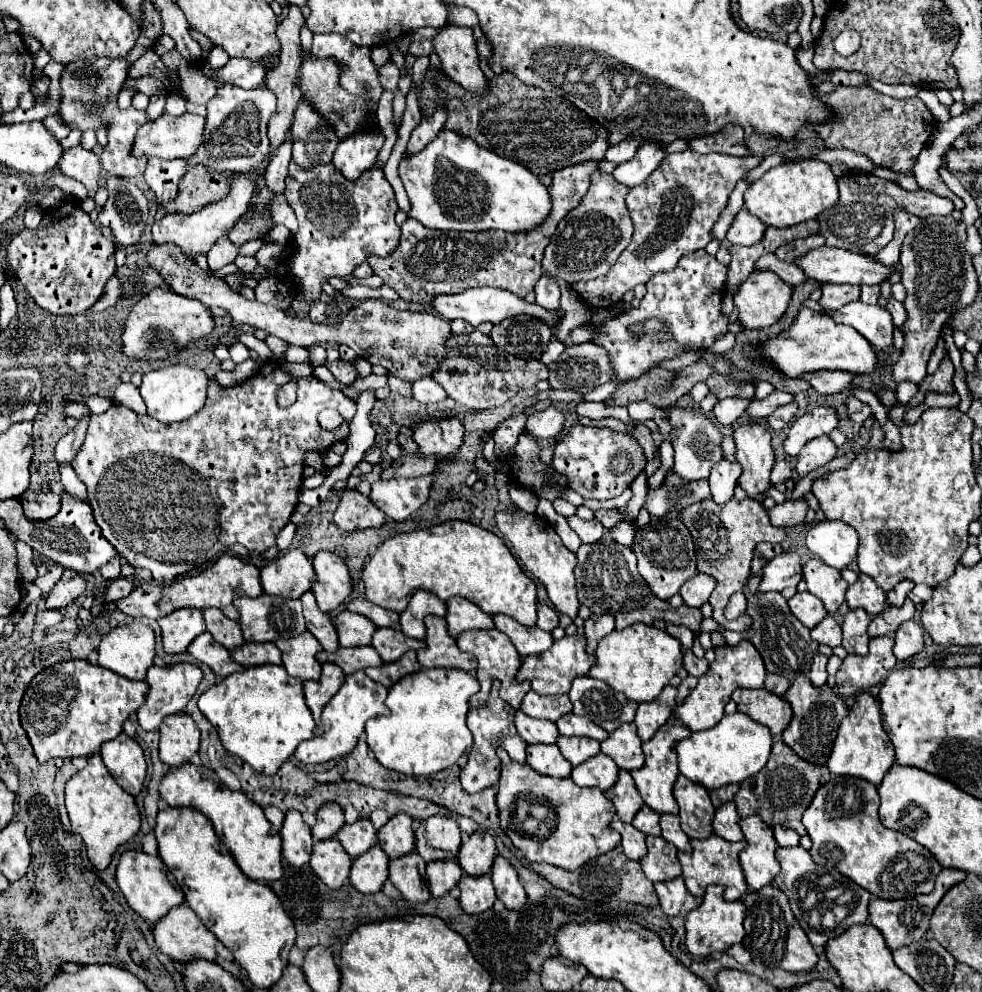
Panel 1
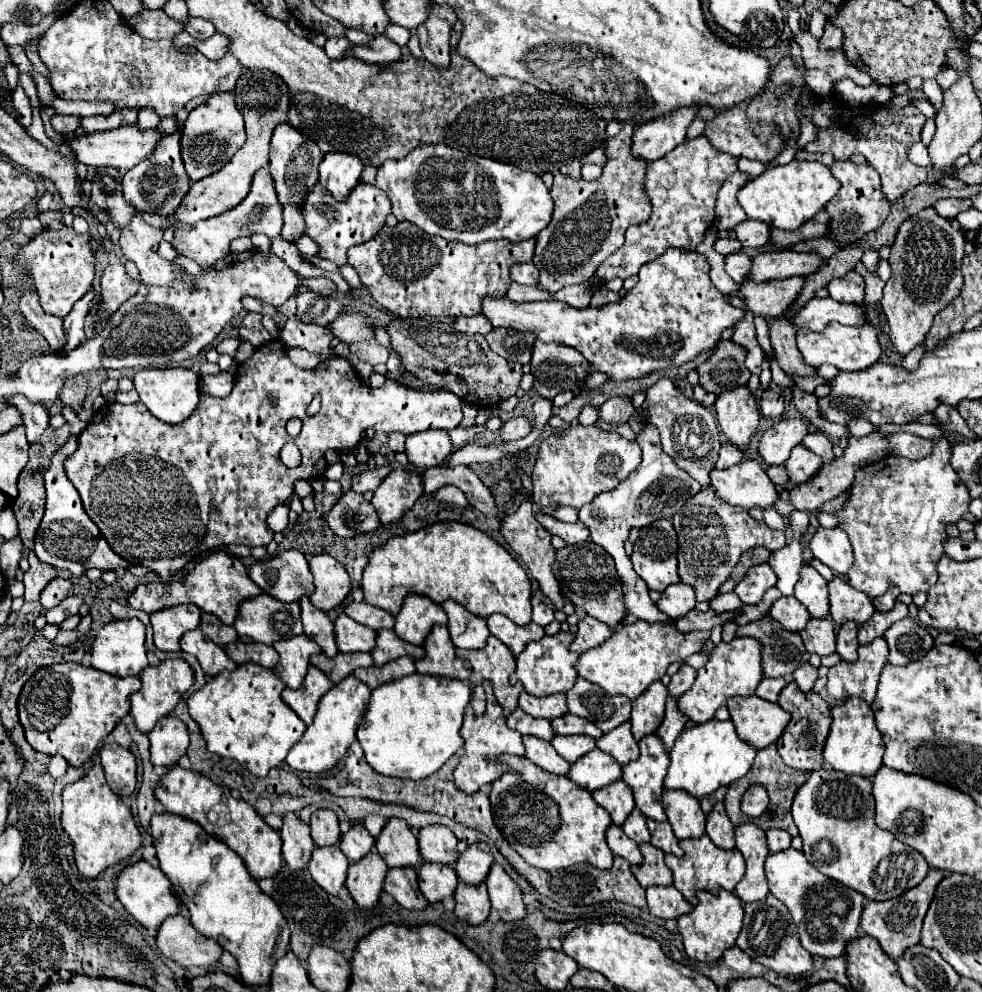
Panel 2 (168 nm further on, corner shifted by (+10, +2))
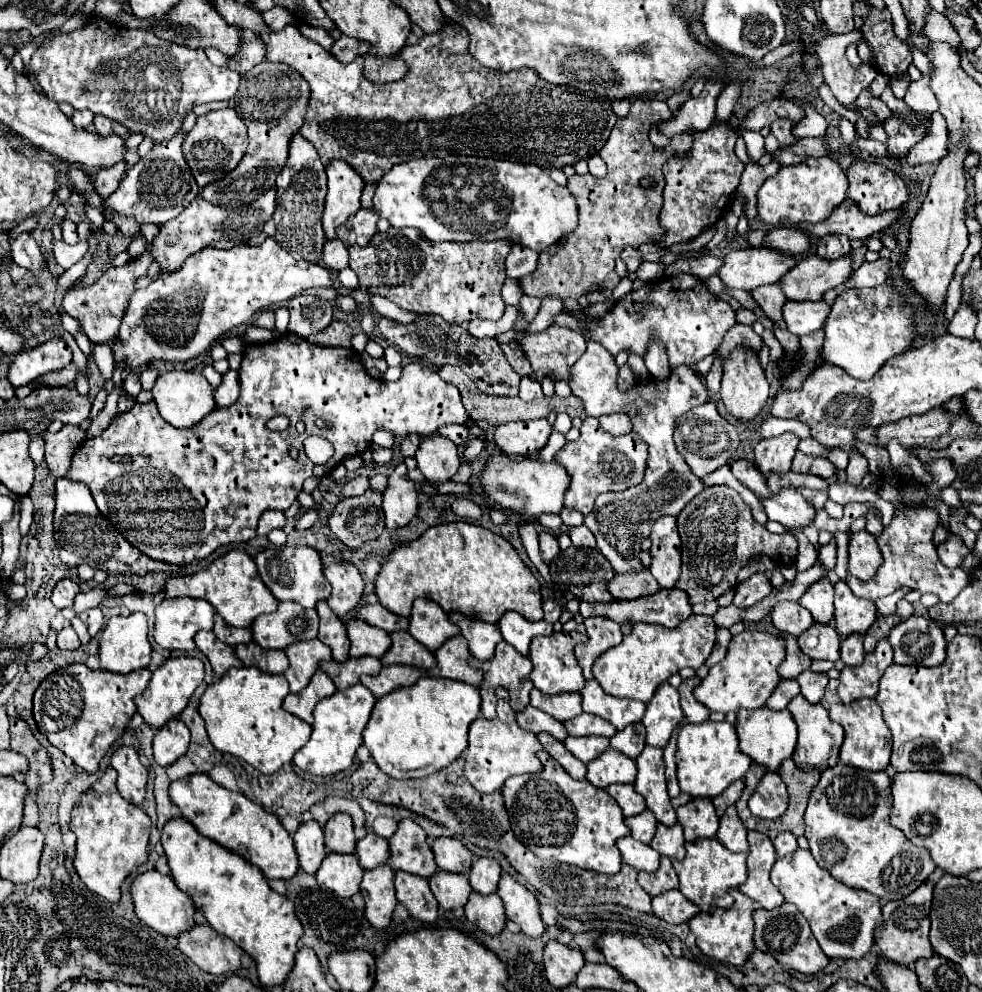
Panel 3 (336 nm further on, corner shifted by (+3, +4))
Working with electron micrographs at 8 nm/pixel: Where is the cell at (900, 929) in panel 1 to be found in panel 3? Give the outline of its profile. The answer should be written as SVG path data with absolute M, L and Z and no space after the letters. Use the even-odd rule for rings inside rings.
M926 880L922 882L922 886L918 886L918 890L914 890L914 894L908 894L898 902L886 902L882 906L884 924L878 926L878 930L874 930L874 940L884 958L904 966L912 966L918 958L930 958L934 954L932 944L928 940L928 930L930 930L928 914L932 906L932 890L934 890L934 880Z

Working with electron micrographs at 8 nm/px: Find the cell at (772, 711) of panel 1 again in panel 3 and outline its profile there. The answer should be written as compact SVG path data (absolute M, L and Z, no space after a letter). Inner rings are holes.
M766 706L758 708L758 710L738 710L736 712L736 732L738 732L738 740L740 740L740 750L744 754L748 754L754 762L764 764L768 770L778 770L780 762L784 758L790 758L796 746L796 726L794 720L790 718L788 710L770 710Z

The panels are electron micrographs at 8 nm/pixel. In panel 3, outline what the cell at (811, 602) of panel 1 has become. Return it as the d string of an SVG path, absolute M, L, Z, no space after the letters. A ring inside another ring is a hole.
M780 602L772 610L772 622L778 630L788 632L792 636L800 636L806 628L814 624L812 614L804 610L798 602Z

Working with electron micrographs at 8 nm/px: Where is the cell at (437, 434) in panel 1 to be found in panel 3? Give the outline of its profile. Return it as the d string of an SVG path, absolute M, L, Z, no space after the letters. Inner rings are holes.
M440 434L422 438L416 450L416 460L418 460L418 470L432 484L448 482L460 466L456 444Z

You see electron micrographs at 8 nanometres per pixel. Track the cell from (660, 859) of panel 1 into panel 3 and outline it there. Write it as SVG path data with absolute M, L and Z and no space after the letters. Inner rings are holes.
M660 858L660 866L654 874L646 874L646 872L640 872L638 874L638 884L650 894L650 896L656 896L656 894L662 894L666 890L674 890L678 888L678 876L672 868L672 862L670 858Z

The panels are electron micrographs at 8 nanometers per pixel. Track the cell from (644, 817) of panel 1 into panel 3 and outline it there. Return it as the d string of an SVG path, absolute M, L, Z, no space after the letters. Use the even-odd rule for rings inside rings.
M644 810L638 816L630 816L624 822L630 828L632 838L636 838L636 840L640 840L644 844L650 844L650 840L654 838L654 832L656 832L656 818L654 818L654 814L650 810Z

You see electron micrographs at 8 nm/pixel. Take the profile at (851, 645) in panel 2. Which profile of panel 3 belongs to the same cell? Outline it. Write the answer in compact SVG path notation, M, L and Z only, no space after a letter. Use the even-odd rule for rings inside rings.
M850 634L848 638L842 640L840 652L842 652L842 662L846 666L858 666L864 660L864 648L862 648L862 634Z

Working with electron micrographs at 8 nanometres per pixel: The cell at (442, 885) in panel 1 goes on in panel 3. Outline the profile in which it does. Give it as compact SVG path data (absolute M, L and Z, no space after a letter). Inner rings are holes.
M438 870L434 876L430 876L428 882L434 898L444 910L464 906L468 900L468 894L472 892L468 876L464 874L450 874L450 872Z

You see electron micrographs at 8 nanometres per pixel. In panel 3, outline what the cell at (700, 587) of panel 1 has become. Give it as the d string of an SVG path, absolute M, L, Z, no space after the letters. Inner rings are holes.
M670 588L670 590L660 590L652 596L646 596L646 598L638 598L638 600L630 600L630 602L608 602L608 604L590 604L590 602L580 602L580 614L584 618L588 616L606 616L618 624L626 622L626 620L632 620L632 622L658 622L666 628L674 628L678 626L682 620L686 620L690 614L692 614L692 606L688 602L688 596L684 594L684 590L676 590L676 588Z

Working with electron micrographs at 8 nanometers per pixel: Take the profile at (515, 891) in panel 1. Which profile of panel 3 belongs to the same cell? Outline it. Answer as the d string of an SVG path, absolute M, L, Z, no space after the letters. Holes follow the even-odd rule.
M502 874L496 894L504 902L506 916L516 922L526 936L536 938L544 932L544 922L540 920L538 912L538 900L526 886L522 886L510 874Z

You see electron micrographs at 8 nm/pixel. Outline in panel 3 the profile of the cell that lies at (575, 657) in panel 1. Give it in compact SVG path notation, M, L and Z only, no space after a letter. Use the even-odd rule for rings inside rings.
M554 632L550 636L536 636L530 644L530 654L528 654L534 666L528 678L534 682L534 688L538 688L542 694L562 694L562 692L582 690L586 680L574 656L574 646L578 642L584 642L584 638L586 636L578 632Z

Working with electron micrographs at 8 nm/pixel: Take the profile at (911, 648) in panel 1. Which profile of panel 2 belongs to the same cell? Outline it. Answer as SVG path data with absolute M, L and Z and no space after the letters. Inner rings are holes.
M905 618L895 622L883 638L889 644L889 664L905 666L909 662L921 660L933 648L933 636L919 622Z

